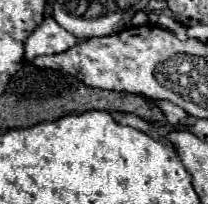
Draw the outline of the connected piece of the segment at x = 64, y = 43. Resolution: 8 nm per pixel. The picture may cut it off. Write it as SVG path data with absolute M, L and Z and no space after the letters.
M46 18L26 40L24 60L30 64L36 56L58 54L66 48L72 48L80 38L66 32L54 18Z

